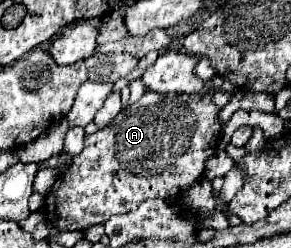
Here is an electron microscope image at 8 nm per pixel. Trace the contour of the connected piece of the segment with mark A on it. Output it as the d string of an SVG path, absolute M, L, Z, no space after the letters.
M145 93L137 103L121 109L107 127L85 137L83 151L73 157L73 163L57 177L51 193L45 197L45 217L49 225L59 231L85 231L97 223L105 223L113 215L135 211L145 199L169 199L183 195L193 181L201 177L205 161L215 153L219 133L219 107L215 107L207 95L193 93L179 97L177 93Z

